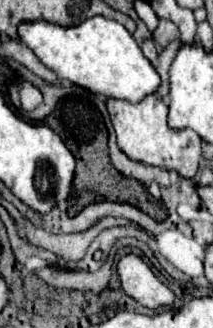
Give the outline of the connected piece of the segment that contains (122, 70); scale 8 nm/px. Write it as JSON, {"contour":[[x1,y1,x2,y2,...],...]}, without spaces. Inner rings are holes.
{"contour":[[91,17,79,25,61,27,49,21,23,21,17,27,23,45,31,47,37,59,55,71,61,81,75,83,105,97,141,101,145,95,155,93,161,79,153,65,145,59,133,35,117,21,107,17]]}

